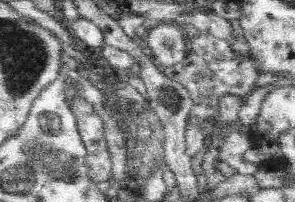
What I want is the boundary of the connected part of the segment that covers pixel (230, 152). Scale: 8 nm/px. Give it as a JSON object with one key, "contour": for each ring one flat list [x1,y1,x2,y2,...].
{"contour":[[227,130,226,139,222,141,219,149,219,159,228,163,237,173,245,175,253,175,258,170,255,163,251,163,245,159,245,151,252,147,248,135,244,135,241,131]]}

